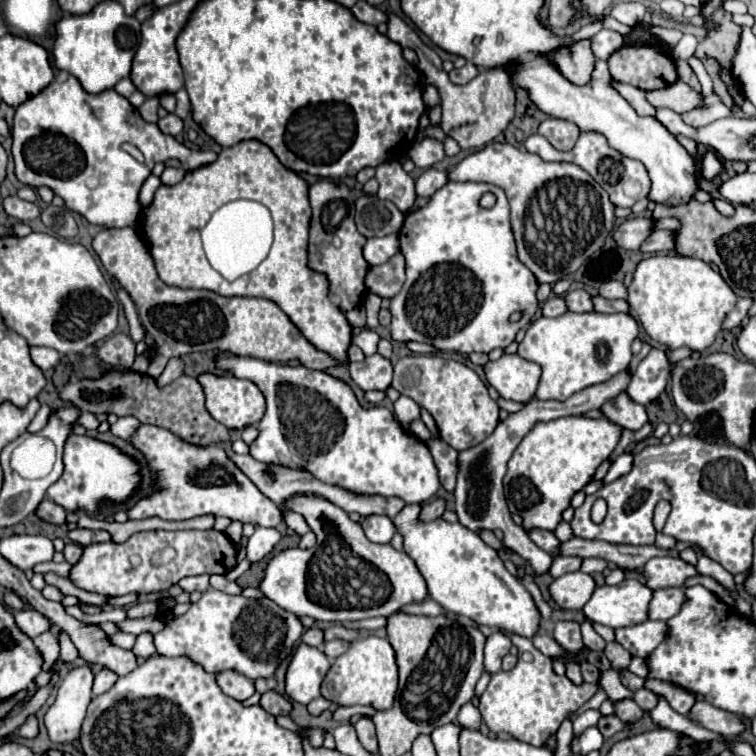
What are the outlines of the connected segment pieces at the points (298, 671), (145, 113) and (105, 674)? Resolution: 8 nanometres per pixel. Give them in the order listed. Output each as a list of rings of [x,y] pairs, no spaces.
[[[301,644],[287,670],[287,696],[299,704],[309,704],[321,696],[321,682],[331,670],[331,660],[319,650]]]
[[[147,98],[143,102],[143,106],[139,108],[141,116],[147,120],[147,122],[157,122],[159,116],[157,116],[157,108],[159,108],[159,98]]]
[[[101,668],[97,674],[95,674],[95,682],[93,682],[93,694],[103,694],[107,692],[115,682],[117,682],[117,674],[111,672],[109,668]]]

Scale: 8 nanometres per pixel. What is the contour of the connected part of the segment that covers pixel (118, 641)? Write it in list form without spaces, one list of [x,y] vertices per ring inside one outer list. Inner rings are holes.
[[[117,632],[117,634],[115,634],[111,640],[113,640],[113,644],[115,644],[115,646],[125,648],[125,650],[131,650],[131,648],[133,648],[133,644],[135,644],[135,638],[137,638],[137,636],[133,636],[133,634]]]

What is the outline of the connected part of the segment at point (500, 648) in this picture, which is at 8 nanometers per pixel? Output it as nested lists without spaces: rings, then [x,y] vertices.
[[[493,632],[485,644],[485,672],[495,674],[501,670],[503,656],[511,650],[511,640],[501,632]]]

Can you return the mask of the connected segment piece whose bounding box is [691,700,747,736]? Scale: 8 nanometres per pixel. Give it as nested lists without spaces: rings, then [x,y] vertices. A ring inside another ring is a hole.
[[[705,700],[695,702],[695,706],[691,710],[691,720],[717,732],[717,734],[721,734],[721,736],[739,736],[747,728],[745,722],[737,714],[715,708]]]

